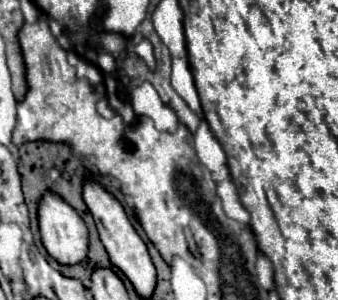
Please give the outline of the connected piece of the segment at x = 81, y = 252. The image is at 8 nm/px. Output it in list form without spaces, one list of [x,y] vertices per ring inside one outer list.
[[[45,190],[39,202],[39,232],[45,250],[61,264],[77,264],[87,254],[87,226],[83,218],[59,194]]]

